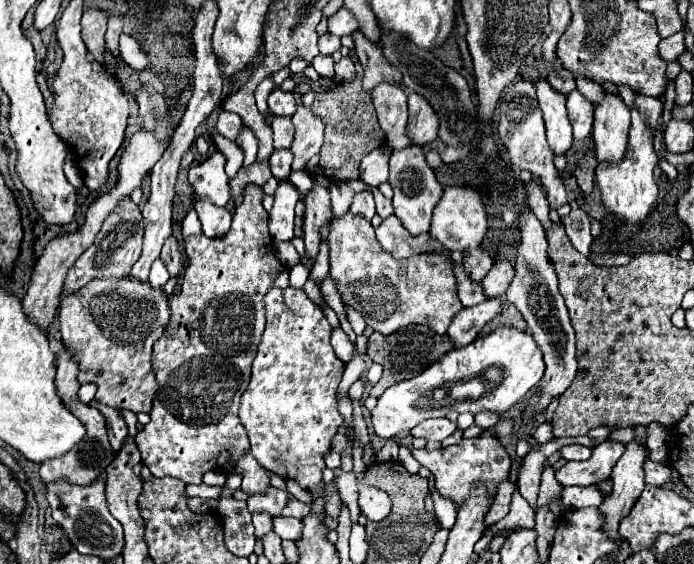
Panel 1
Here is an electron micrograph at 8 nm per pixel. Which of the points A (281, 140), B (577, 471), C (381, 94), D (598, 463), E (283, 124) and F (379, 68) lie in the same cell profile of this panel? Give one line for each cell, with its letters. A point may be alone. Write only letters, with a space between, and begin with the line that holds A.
A E
B D
C
F

